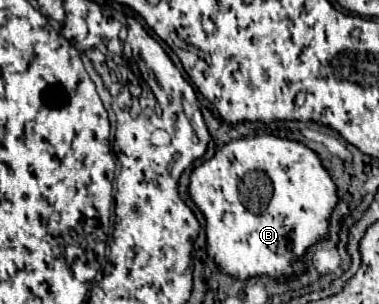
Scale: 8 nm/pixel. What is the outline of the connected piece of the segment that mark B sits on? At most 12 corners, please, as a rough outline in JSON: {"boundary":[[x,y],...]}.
{"boundary":[[273,134],[191,172],[207,256],[289,280],[329,236],[337,184]]}

